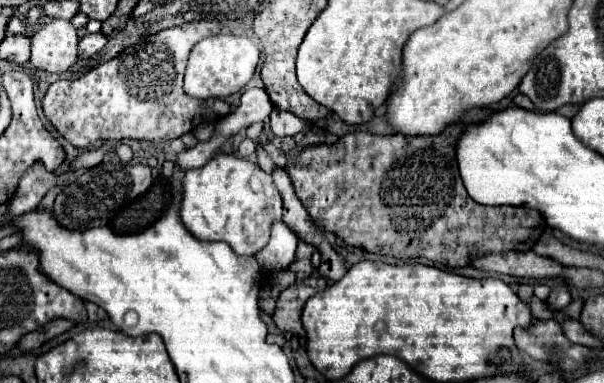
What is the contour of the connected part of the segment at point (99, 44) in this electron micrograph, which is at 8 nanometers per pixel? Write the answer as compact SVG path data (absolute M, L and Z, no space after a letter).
M97 32L97 34L87 34L81 42L79 42L79 58L91 58L93 54L97 54L103 46L107 44L107 38Z

